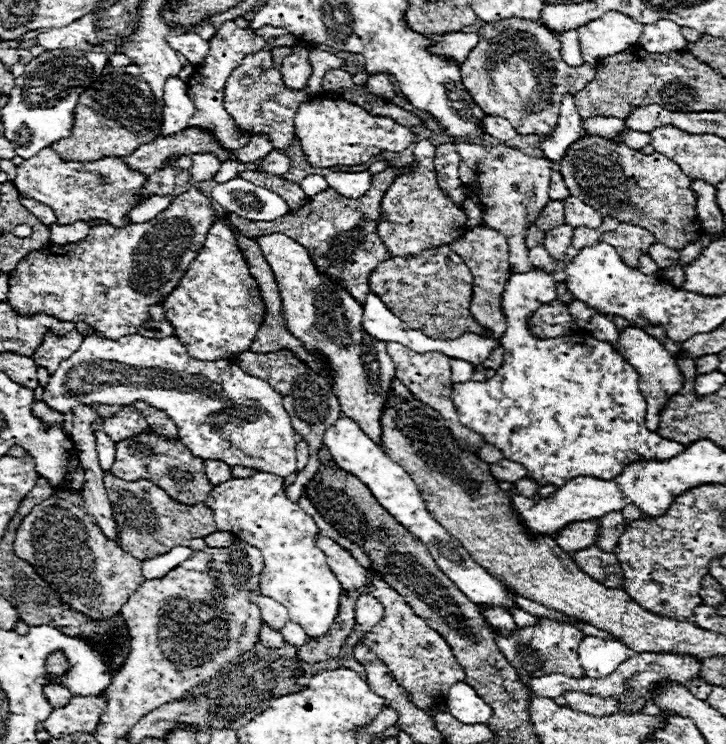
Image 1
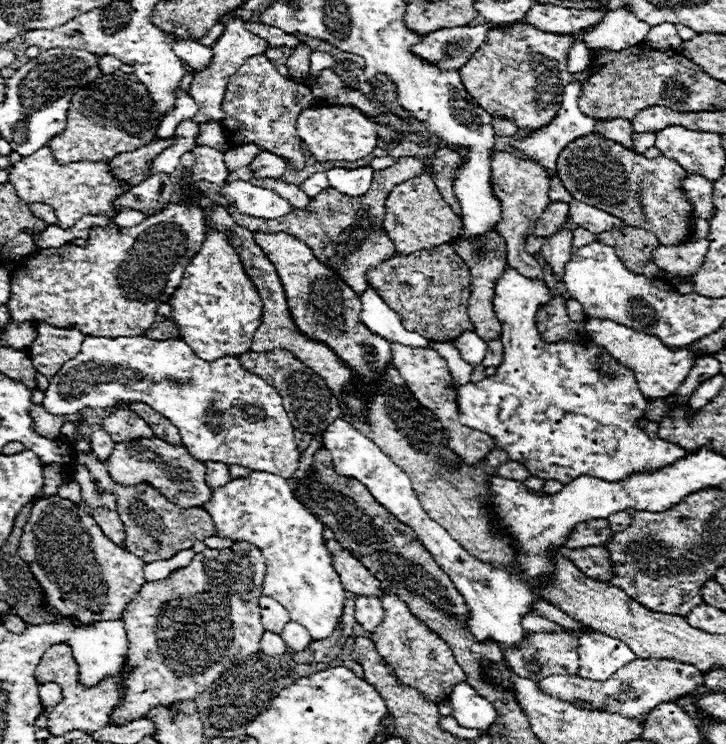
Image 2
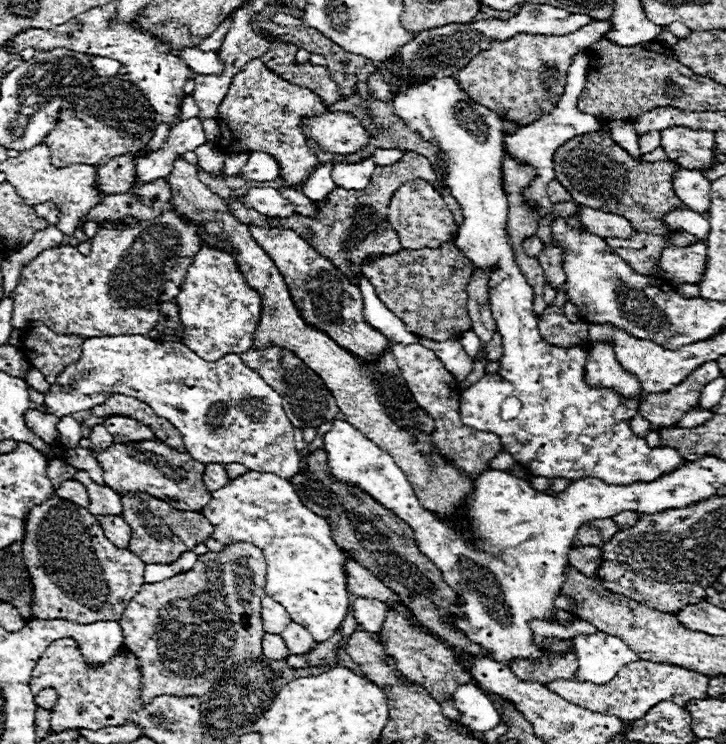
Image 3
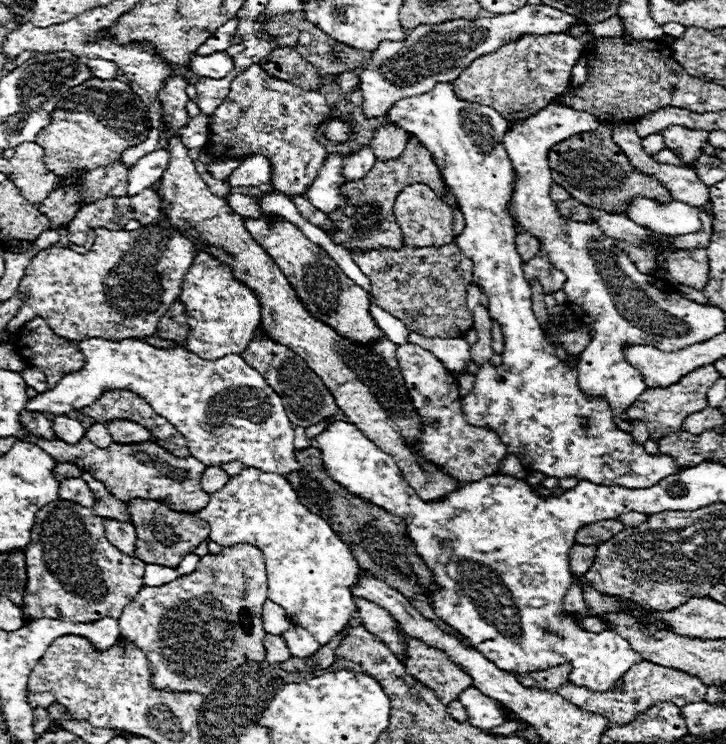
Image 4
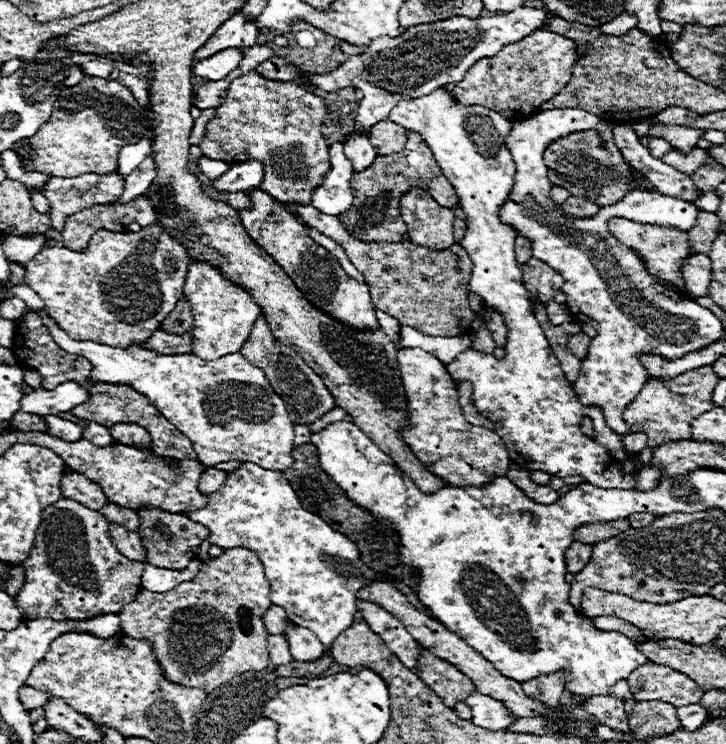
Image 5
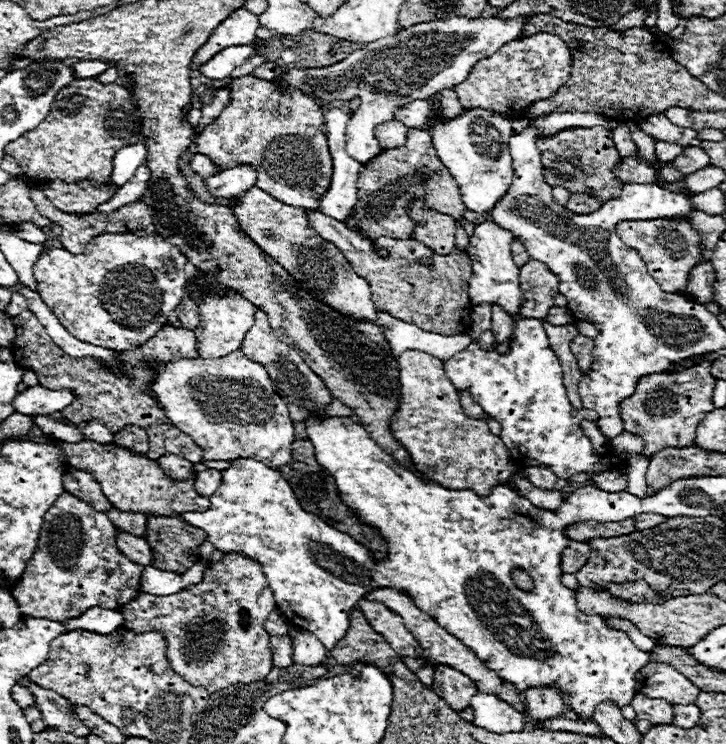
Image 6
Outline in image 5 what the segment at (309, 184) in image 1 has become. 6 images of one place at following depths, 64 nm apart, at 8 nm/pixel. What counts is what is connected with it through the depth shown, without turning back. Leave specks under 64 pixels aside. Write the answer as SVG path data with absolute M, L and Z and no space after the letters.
M336 142L330 148L330 172L322 180L322 184L312 194L312 206L324 214L338 216L352 204L352 166L342 152L342 144Z

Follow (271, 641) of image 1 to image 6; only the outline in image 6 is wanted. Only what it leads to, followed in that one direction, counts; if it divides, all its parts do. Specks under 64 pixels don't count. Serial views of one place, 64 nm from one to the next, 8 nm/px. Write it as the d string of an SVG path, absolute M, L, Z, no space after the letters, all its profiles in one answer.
M288 634L284 636L270 636L270 650L272 650L272 664L276 668L290 666L292 660L292 640Z

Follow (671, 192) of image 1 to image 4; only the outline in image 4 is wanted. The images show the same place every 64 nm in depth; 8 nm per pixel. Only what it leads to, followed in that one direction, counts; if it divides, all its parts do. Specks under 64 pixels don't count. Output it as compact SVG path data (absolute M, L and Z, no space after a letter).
M602 124L598 130L576 134L560 144L556 144L548 154L550 166L552 166L552 178L556 184L564 186L572 198L584 202L590 208L602 210L602 212L616 212L626 214L628 204L632 198L652 198L660 204L668 204L674 198L670 192L652 176L636 170L628 156L614 144L612 140L612 128Z

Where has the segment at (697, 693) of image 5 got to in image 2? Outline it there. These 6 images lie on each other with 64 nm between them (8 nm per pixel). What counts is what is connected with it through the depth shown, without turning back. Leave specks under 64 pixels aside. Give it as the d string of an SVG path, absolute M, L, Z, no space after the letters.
M636 658L616 670L616 674L612 674L612 678L604 682L580 676L548 676L544 680L538 680L536 684L544 694L550 694L560 700L572 702L572 698L586 698L586 702L592 702L594 706L604 706L606 712L618 712L628 718L640 718L660 702L670 702L672 698L680 698L680 694L692 694L696 686L704 684L704 676L692 664L668 658Z

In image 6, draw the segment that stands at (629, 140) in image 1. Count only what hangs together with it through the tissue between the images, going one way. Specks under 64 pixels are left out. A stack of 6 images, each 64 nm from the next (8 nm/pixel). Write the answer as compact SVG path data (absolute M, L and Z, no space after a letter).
M658 140L656 142L656 156L660 158L660 162L670 162L672 158L676 158L684 148L676 146L676 144L670 144L670 142L662 142Z

